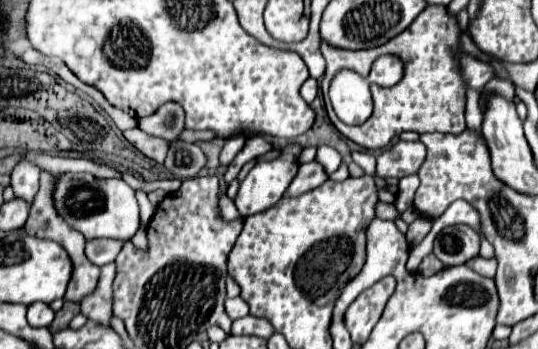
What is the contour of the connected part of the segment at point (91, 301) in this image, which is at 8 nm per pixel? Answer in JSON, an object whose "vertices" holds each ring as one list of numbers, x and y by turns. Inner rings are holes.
{"vertices":[[115,262,101,266,101,278,97,290,81,302,81,314,89,320,97,320,97,324,111,328,113,318,113,278,115,278]]}

